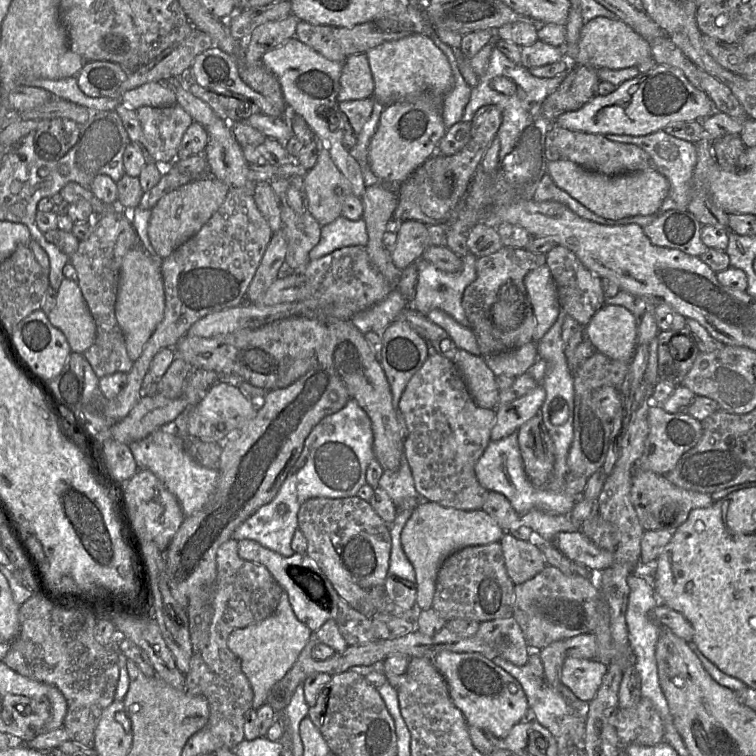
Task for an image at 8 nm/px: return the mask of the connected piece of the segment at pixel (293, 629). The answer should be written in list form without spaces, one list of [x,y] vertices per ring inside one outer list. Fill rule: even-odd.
[[[287,592],[281,594],[275,612],[263,621],[233,630],[227,646],[240,660],[241,669],[253,690],[252,708],[258,710],[266,703],[271,688],[280,681],[296,662],[308,643],[312,631],[293,612]]]

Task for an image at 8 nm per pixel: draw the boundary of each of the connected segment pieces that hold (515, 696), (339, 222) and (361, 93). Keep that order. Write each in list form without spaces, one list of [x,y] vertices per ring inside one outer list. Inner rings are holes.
[[[442,651],[432,662],[444,677],[450,697],[468,725],[486,729],[502,740],[515,724],[530,717],[527,696],[519,681],[482,654]]]
[[[339,216],[333,222],[321,227],[320,239],[309,252],[309,259],[312,261],[348,246],[366,247],[367,242],[368,234],[363,219],[349,220]]]
[[[366,54],[348,56],[342,66],[337,102],[371,98],[373,91],[374,83]]]

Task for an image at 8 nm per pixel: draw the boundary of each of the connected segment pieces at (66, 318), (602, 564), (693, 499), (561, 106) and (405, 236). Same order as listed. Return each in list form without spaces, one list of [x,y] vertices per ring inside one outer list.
[[[63,279],[56,305],[47,317],[64,334],[72,352],[83,354],[94,343],[96,323],[75,281]]]
[[[580,531],[561,532],[552,543],[566,558],[594,573],[600,573],[613,563],[612,552],[597,547]]]
[[[636,468],[632,476],[631,501],[645,530],[668,530],[674,532],[691,510],[709,507],[714,500],[708,493],[686,490],[672,484],[665,475]]]
[[[585,65],[575,66],[558,88],[542,102],[543,116],[555,124],[560,115],[580,109],[597,95],[599,83],[597,69]]]
[[[416,220],[404,221],[397,227],[397,242],[390,252],[391,260],[402,271],[422,258],[429,245],[431,243],[426,224]]]

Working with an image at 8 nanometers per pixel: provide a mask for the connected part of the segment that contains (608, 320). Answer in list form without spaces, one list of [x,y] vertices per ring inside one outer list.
[[[604,305],[585,327],[594,349],[611,359],[631,362],[637,347],[634,315],[624,307]]]

